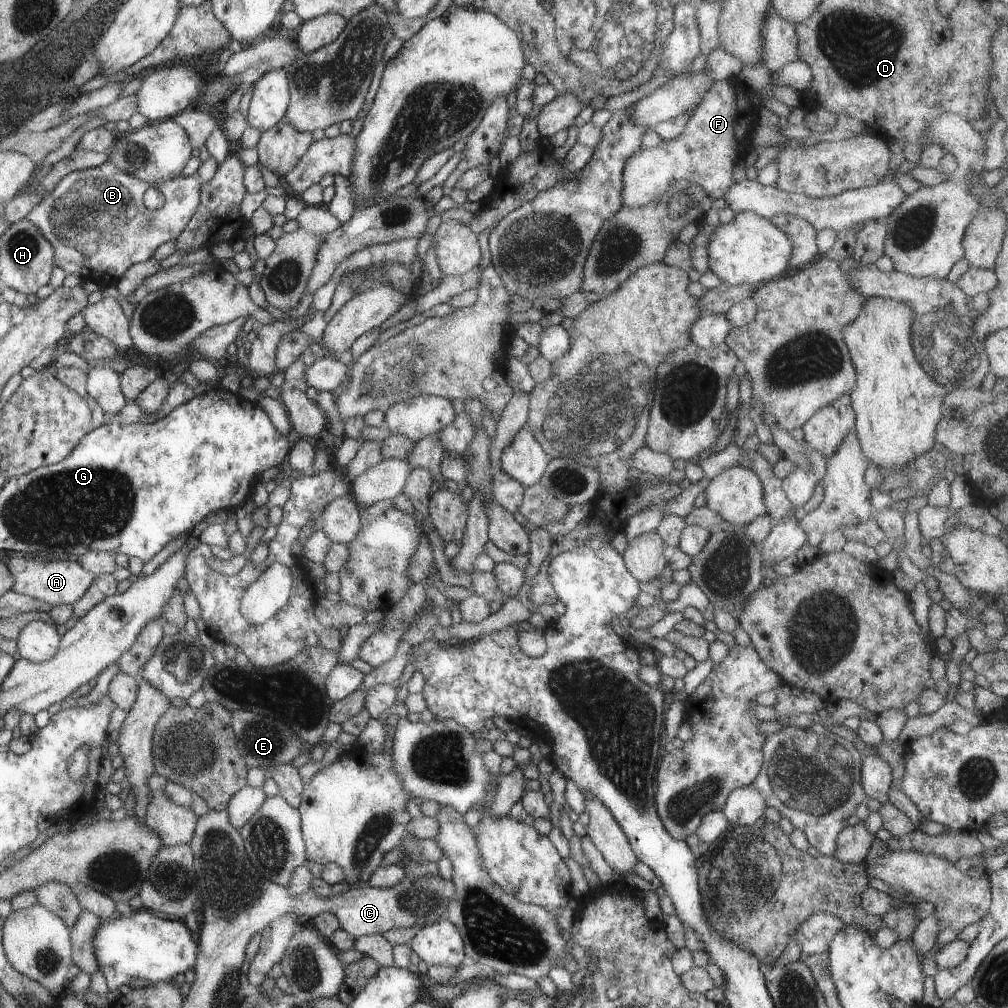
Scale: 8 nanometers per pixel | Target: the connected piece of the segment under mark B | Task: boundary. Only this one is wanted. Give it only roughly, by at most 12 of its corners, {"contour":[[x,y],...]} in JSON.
{"contour":[[72,171],[25,219],[104,288],[177,240],[202,180]]}

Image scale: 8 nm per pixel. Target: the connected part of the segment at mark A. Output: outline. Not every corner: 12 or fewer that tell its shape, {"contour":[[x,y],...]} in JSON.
{"contour":[[79,561],[6,562],[11,590],[51,607],[74,604],[95,579]]}

